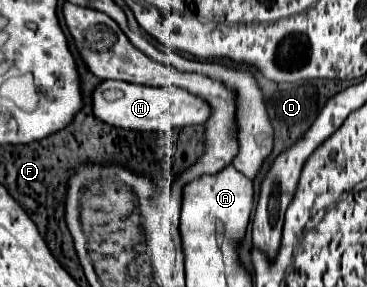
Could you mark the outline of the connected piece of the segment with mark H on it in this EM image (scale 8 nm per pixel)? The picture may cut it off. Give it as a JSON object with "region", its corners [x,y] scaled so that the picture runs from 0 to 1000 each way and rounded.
{"region":[[[281,282],[253,324],[253,394],[264,415],[335,449],[368,456],[444,456],[466,463],[477,443],[553,436],[575,408],[569,359],[531,338],[493,303],[390,303],[346,282]]]}

